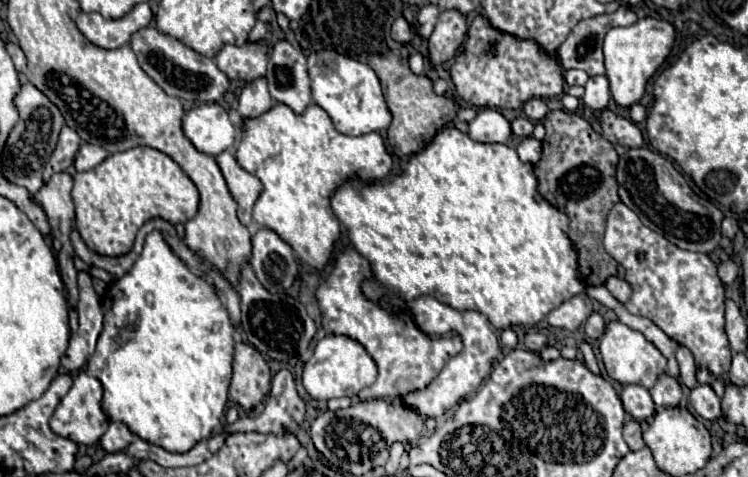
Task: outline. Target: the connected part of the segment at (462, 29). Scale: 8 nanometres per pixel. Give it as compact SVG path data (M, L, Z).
M456 9L442 11L434 27L434 33L428 39L432 63L444 63L452 59L456 49L462 45L466 31L468 31L468 23L460 11Z

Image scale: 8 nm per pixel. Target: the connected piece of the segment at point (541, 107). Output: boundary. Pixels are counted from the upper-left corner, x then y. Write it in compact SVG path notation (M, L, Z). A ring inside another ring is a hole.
M536 97L536 99L530 99L530 101L524 105L524 113L526 113L526 117L532 119L532 121L544 119L546 111L548 111L546 101L544 101L544 99L538 99L538 97Z

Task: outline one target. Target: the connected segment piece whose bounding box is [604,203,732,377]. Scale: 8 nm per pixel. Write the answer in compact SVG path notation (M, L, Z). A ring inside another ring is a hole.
M616 203L608 211L604 249L622 263L626 281L632 285L634 293L626 309L632 315L654 321L670 339L688 347L698 365L722 377L730 369L732 349L724 333L724 285L714 261L706 253L684 251L668 243L668 239L648 229L624 203ZM638 253L642 253L644 259L638 259Z

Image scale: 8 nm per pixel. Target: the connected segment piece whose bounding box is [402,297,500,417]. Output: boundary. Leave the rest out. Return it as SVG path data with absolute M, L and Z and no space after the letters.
M420 297L408 303L416 325L424 331L424 333L450 333L456 331L460 333L462 341L464 341L464 351L460 351L460 355L452 357L450 363L444 367L444 371L424 389L420 391L412 391L408 395L402 397L402 401L412 407L416 413L426 415L426 417L440 417L444 415L448 409L452 409L462 397L466 397L468 393L474 393L480 383L484 381L484 377L490 375L492 371L492 363L496 361L498 353L500 353L500 343L496 333L492 331L492 325L488 321L486 315L478 313L478 311L456 311L440 301L436 301L434 297Z

